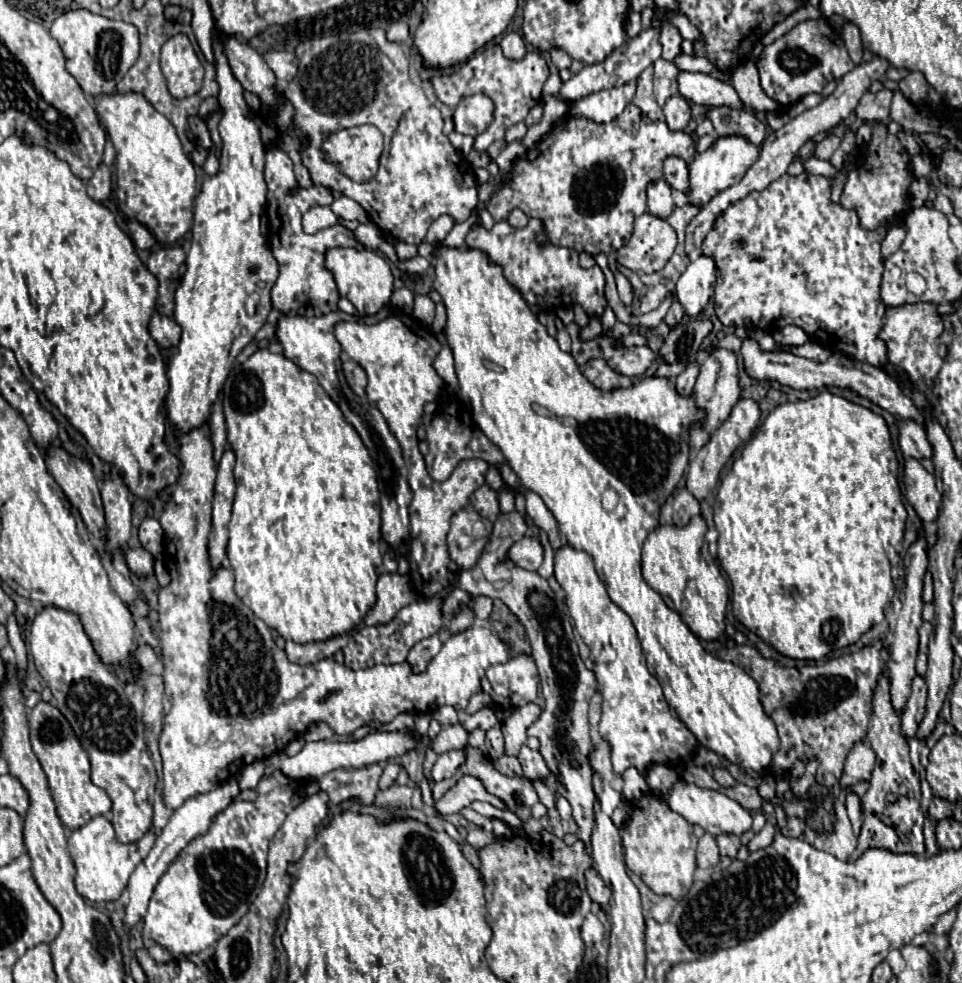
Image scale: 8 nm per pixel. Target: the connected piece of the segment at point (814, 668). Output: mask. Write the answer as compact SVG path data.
M882 642L872 648L862 648L850 656L846 654L828 660L824 666L806 664L802 668L784 668L774 660L764 660L760 652L750 644L732 648L722 646L718 650L718 658L730 660L744 668L760 686L760 702L764 706L764 712L776 724L780 736L780 748L772 758L770 772L790 772L796 758L804 764L816 758L820 764L816 770L816 782L820 786L834 788L834 784L842 776L846 754L868 732L872 692L884 668L880 652Z

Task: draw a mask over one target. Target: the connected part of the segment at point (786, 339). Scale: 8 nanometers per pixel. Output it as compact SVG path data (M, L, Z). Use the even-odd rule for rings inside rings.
M784 326L776 330L776 342L786 346L800 346L806 342L806 332L800 326Z

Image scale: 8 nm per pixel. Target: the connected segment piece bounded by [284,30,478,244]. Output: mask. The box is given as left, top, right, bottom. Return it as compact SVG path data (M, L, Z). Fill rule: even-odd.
M362 30L318 38L316 42L300 42L294 54L298 56L300 66L284 94L296 108L296 130L290 130L288 134L294 134L301 143L308 144L304 145L302 164L310 172L312 184L328 186L356 200L380 230L406 244L420 244L426 238L430 224L442 214L452 214L456 222L468 218L478 204L476 176L470 162L466 162L452 148L448 136L444 136L440 110L426 98L424 90L408 78L408 58L400 44L388 42L390 58L382 52L380 60L376 40L370 32ZM400 120L404 120L404 136L396 136ZM362 124L374 124L384 134L388 160L372 180L354 182L344 176L336 164L327 161L321 147L324 136Z

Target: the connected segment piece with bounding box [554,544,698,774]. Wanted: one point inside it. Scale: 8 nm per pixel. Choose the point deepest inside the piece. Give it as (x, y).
(636, 720)

